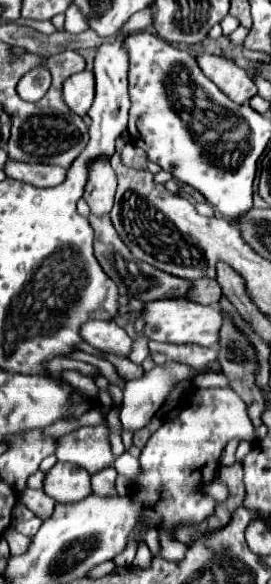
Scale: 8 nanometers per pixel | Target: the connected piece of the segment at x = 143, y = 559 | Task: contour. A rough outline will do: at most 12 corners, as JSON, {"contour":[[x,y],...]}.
{"contour":[[147,544],[137,548],[133,564],[137,568],[149,568],[153,560]]}

